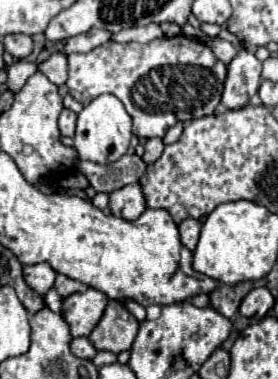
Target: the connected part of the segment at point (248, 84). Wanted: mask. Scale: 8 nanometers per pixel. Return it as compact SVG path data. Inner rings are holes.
M241 49L229 63L227 83L221 97L225 109L241 109L259 91L261 85L261 61L253 51Z

